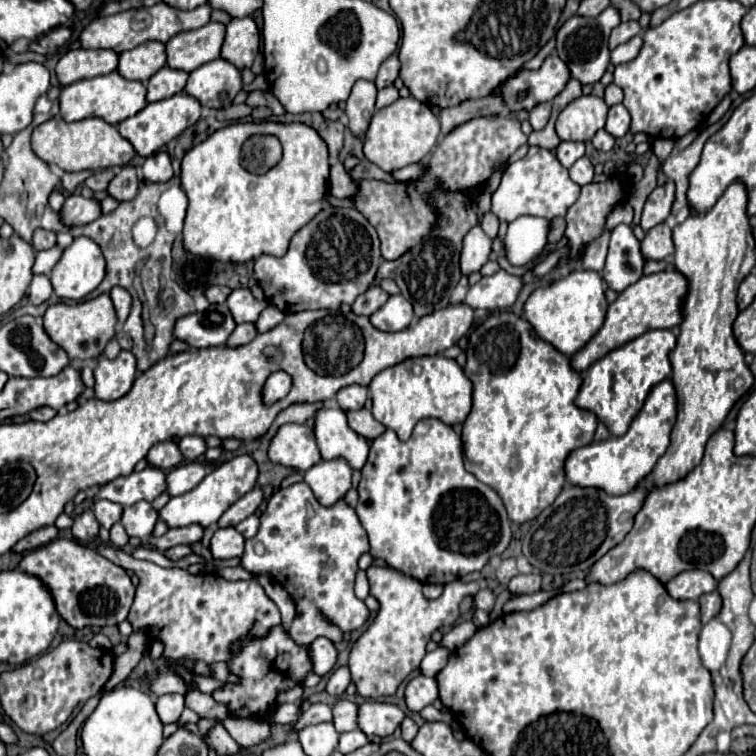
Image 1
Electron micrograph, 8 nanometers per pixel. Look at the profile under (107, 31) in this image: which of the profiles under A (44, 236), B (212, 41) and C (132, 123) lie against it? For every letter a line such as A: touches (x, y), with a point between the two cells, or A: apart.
A: apart
B: touches (187, 30)
C: apart

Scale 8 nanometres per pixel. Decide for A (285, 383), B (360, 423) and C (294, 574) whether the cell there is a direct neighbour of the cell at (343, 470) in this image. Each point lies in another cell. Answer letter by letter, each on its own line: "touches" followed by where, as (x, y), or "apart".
A: apart
B: apart
C: touches (316, 498)

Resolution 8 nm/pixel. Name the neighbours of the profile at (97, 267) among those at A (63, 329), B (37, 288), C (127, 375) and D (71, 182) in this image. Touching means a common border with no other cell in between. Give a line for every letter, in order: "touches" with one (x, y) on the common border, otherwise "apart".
A: touches (74, 301)
B: touches (51, 283)
C: apart
D: apart

